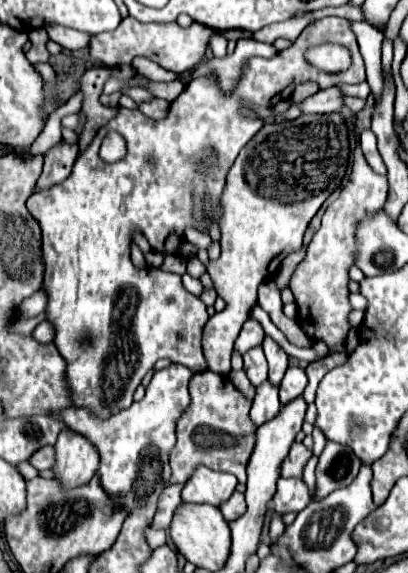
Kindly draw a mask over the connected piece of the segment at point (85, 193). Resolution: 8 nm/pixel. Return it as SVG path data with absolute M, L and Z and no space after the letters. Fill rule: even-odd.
M322 18L314 24L306 26L300 38L286 50L278 52L274 58L252 58L246 66L246 74L240 80L240 88L232 94L232 98L222 98L220 92L214 88L214 82L206 78L192 80L184 92L170 104L170 110L166 118L154 120L144 116L138 110L126 110L120 108L118 116L112 118L104 128L100 128L94 136L94 140L88 144L88 148L78 156L72 174L46 190L34 192L28 198L28 210L30 214L40 222L42 226L42 250L46 258L46 276L44 286L48 294L48 320L56 328L54 344L62 358L66 360L66 376L72 388L72 394L76 398L86 396L86 408L90 408L100 418L108 418L110 414L116 414L132 404L134 390L138 388L144 374L156 364L160 358L168 358L176 364L184 364L192 370L192 374L202 374L208 370L204 354L202 354L202 322L208 322L206 306L192 296L188 290L184 290L180 276L164 272L160 268L144 268L138 270L132 266L130 260L130 246L136 232L140 232L152 246L152 250L164 254L164 256L176 256L180 254L182 244L186 242L184 232L188 226L196 228L198 232L208 232L208 220L194 220L194 194L198 190L206 192L210 190L210 196L218 196L224 190L226 174L230 166L234 164L238 152L246 146L248 140L254 138L254 134L264 126L260 118L246 118L242 116L244 102L272 108L278 100L290 98L294 84L302 84L314 80L322 90L336 86L340 82L346 84L360 84L366 80L364 74L364 62L358 52L356 34L350 28L350 22L344 18ZM322 42L350 42L352 52L352 66L346 72L338 74L326 74L316 70L304 60L304 50ZM108 132L120 132L128 144L128 154L108 164L98 156L98 148ZM88 336L90 342L82 342L82 338Z

